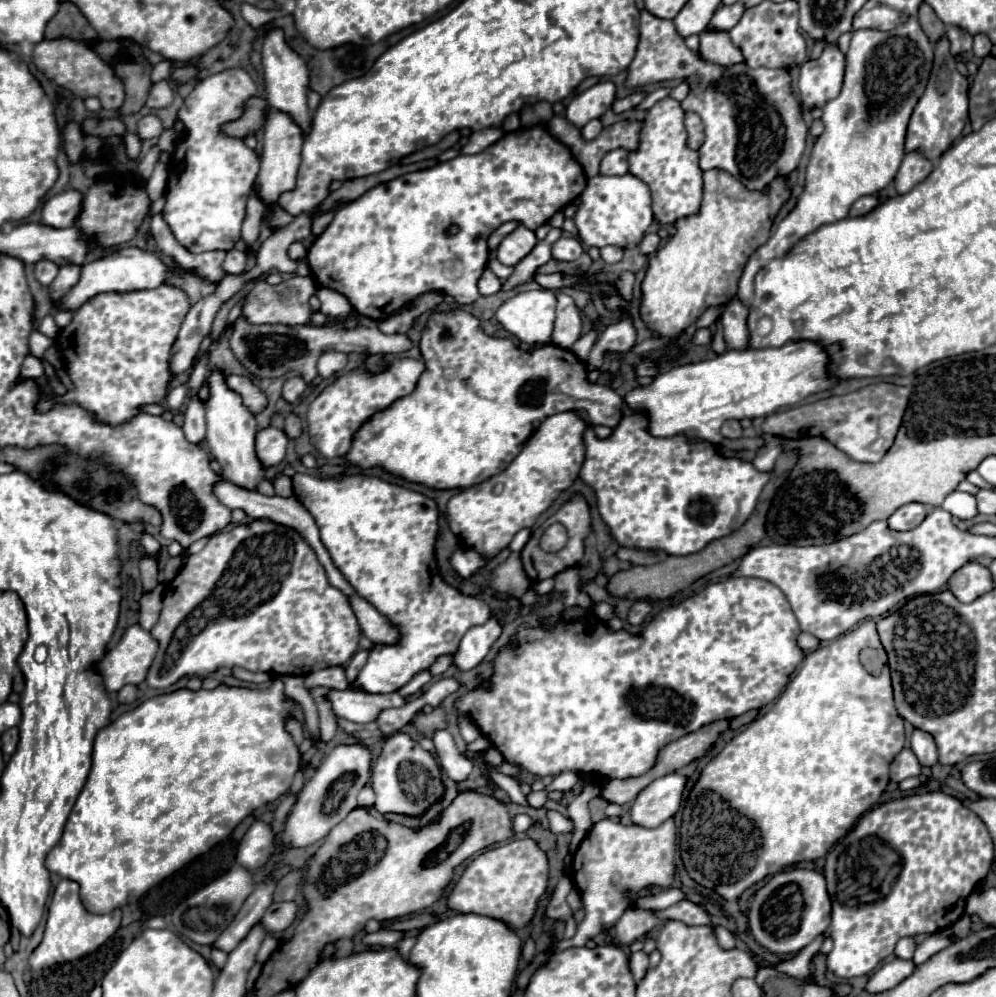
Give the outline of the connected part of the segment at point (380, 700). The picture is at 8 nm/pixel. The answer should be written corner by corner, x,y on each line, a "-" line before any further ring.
331,690
331,704
339,718
351,722
373,722
383,710
401,708
407,700
399,692
391,694
369,694
369,692
353,692
353,690

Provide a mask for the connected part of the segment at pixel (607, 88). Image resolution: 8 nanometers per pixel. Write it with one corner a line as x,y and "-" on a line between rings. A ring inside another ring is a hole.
605,80
605,82
599,82
595,86
591,86
589,90
577,94
569,106
567,106
567,112
565,112
565,118
575,124
575,126
585,126
589,120
593,118
599,118
603,116
611,104
615,100
615,84

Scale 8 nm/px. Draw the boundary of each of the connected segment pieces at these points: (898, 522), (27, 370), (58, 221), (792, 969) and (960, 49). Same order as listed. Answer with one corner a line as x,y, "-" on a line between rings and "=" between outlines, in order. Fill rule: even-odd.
907,504
907,506
901,506
899,510
895,510
887,522
889,522
891,530
913,530
923,522
927,512
929,512
929,508
923,504
=
27,356
23,366
21,366
21,374
19,374
19,380
39,380
41,376
45,374
43,370
43,362
35,356
=
65,190
43,204
43,222
47,226
73,226
83,208
83,194
77,190
=
825,935
817,937
815,942
811,942
809,946
805,946
797,956
793,956
791,960
783,960
775,966
775,970
787,974
787,976
793,976
793,978
809,978
809,964
811,964
811,958
820,951
=
951,26
947,30
947,38
951,42
951,54
963,54
963,52
971,52
973,48
973,36
963,30
963,28
957,28
957,26

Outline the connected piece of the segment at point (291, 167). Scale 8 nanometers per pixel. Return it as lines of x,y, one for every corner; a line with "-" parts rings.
277,110
267,112
267,122
263,128
263,156
261,156
261,172
255,178
255,192
265,206
263,218
269,222
273,210
279,206
279,196
291,192
297,184
297,170
301,164
301,146
303,134
287,114
279,114

